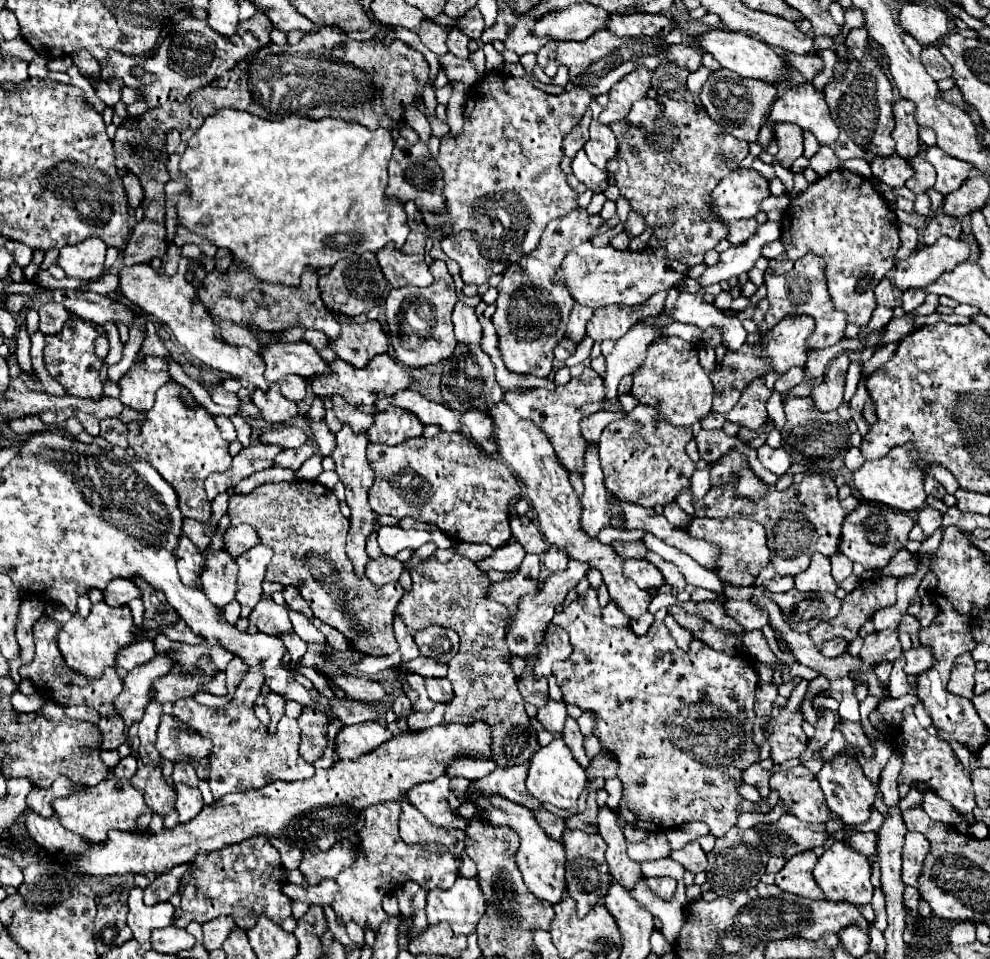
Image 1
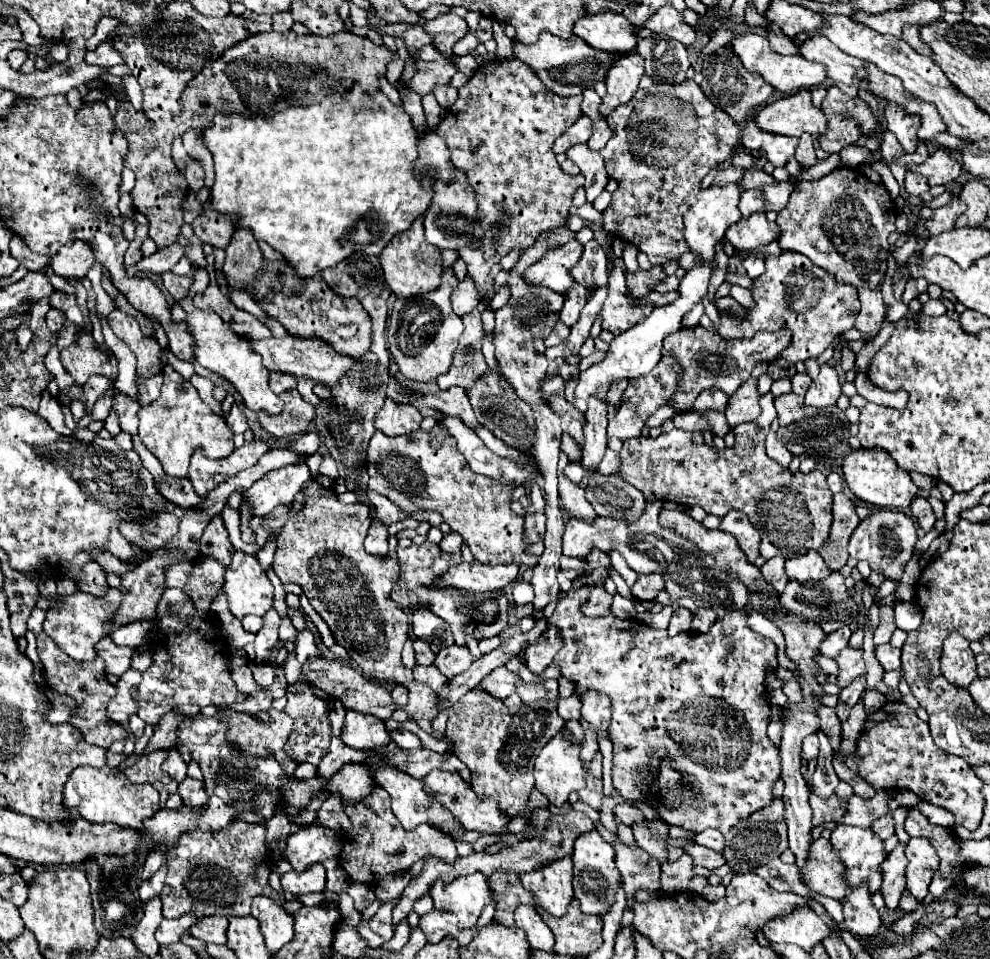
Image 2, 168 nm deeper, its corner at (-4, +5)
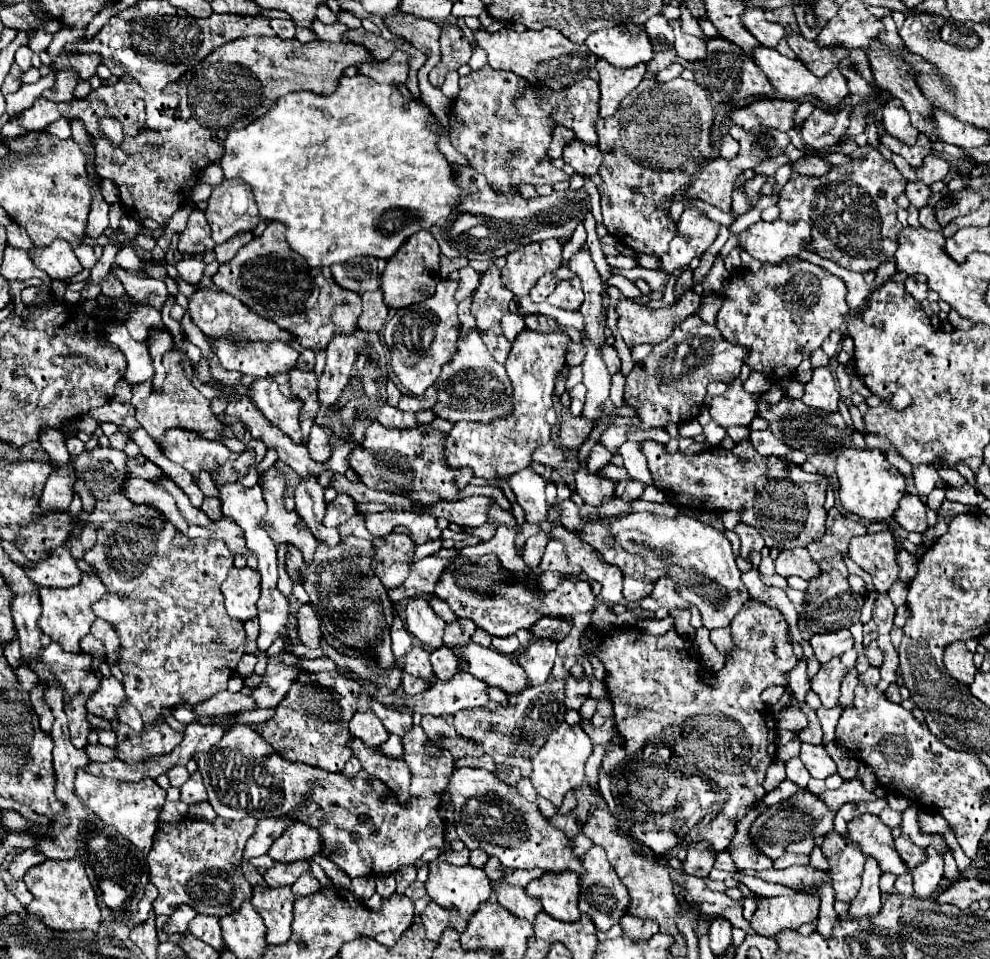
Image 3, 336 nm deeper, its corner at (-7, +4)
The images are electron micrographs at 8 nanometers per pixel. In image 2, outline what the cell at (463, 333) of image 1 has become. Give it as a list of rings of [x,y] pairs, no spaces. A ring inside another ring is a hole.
[[[466,274],[466,278],[456,286],[456,290],[452,292],[452,310],[458,316],[464,316],[468,312],[472,312],[478,306],[478,296],[476,296],[476,288],[474,282],[470,278],[470,274]]]

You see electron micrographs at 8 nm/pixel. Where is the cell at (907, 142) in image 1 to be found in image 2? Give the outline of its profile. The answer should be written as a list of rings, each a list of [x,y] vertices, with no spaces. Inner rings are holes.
[[[886,104],[884,118],[886,118],[886,128],[898,138],[904,152],[912,154],[916,150],[916,146],[918,146],[916,132],[918,132],[918,126],[920,126],[920,118],[906,114],[896,104]]]

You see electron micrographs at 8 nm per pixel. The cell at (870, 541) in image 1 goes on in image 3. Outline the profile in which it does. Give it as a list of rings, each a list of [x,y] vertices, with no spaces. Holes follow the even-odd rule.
[[[891,531],[853,537],[849,557],[873,577],[873,585],[879,593],[887,593],[889,587],[899,579],[897,541]]]

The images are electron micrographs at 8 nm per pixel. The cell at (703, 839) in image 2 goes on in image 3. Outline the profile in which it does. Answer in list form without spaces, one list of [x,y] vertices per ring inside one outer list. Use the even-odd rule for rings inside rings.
[[[757,803],[757,807],[749,809],[749,815],[745,819],[741,819],[741,823],[735,829],[735,835],[729,843],[729,853],[731,859],[735,861],[737,869],[771,869],[773,861],[767,859],[763,853],[759,853],[753,845],[751,839],[747,837],[747,827],[751,827],[751,823],[755,821],[755,817],[759,813],[763,813],[767,807],[763,803]]]

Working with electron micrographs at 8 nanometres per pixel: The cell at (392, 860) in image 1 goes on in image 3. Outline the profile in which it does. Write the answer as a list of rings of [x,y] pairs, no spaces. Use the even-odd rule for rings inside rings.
[[[233,725],[225,731],[223,739],[209,751],[209,753],[197,753],[195,761],[199,765],[199,773],[203,775],[203,783],[209,791],[209,803],[213,805],[215,813],[223,819],[241,819],[243,813],[249,811],[267,811],[271,815],[291,815],[297,817],[303,823],[311,823],[311,827],[319,829],[323,835],[323,857],[333,861],[337,867],[341,867],[351,879],[365,877],[365,875],[381,875],[381,873],[393,873],[399,867],[415,865],[415,861],[431,847],[443,847],[445,843],[445,823],[437,815],[437,807],[441,803],[441,795],[445,793],[449,785],[449,777],[453,771],[453,757],[447,749],[439,751],[439,757],[429,755],[429,741],[425,731],[415,725],[405,737],[405,763],[409,765],[413,773],[411,781],[411,805],[409,809],[399,807],[399,801],[395,799],[393,791],[387,789],[379,779],[373,775],[365,775],[365,771],[359,771],[353,781],[345,781],[341,773],[329,773],[319,771],[319,767],[303,765],[299,761],[291,763],[283,757],[279,757],[269,743],[263,741],[263,737],[253,731],[249,725]],[[307,799],[307,805],[301,809],[301,813],[295,813],[293,809]]]

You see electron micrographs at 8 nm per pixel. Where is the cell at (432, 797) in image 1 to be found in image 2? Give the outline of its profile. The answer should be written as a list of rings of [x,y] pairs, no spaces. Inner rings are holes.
[[[432,770],[424,778],[424,784],[426,784],[426,792],[432,798],[436,798],[440,804],[444,804],[452,812],[452,816],[460,822],[460,826],[464,826],[464,830],[474,830],[480,834],[496,834],[496,836],[508,834],[508,824],[510,824],[508,814],[504,814],[500,806],[496,806],[494,798],[480,798],[458,772]]]

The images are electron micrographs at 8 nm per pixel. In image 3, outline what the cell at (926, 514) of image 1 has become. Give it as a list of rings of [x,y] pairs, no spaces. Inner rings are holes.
[[[907,493],[901,503],[899,511],[895,511],[895,521],[907,531],[923,533],[927,529],[927,505],[921,501],[919,495]]]

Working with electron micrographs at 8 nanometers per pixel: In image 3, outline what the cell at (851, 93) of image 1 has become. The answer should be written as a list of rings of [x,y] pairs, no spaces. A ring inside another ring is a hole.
[[[815,107],[813,113],[801,125],[801,137],[807,149],[825,149],[839,143],[847,131],[851,119],[851,107],[827,111],[825,107]]]

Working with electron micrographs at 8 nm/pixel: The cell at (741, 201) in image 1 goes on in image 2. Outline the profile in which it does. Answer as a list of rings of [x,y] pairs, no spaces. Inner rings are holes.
[[[736,182],[726,186],[710,186],[708,190],[702,190],[698,194],[696,202],[684,214],[684,240],[688,242],[688,248],[694,256],[700,256],[702,260],[714,258],[716,254],[714,246],[718,244],[718,240],[724,238],[728,226],[736,224],[742,218],[738,210],[738,200],[740,200],[740,188]]]

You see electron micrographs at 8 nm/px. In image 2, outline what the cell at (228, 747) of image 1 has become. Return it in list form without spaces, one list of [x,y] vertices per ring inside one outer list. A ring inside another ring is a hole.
[[[270,708],[267,711],[261,711],[257,714],[238,714],[234,710],[220,710],[220,714],[224,716],[224,722],[228,724],[228,740],[232,744],[236,744],[242,752],[246,752],[248,756],[268,756],[268,754],[274,754],[276,760],[284,766],[284,770],[292,776],[294,770],[296,770],[296,762],[290,760],[286,754],[284,754],[284,742],[286,738],[290,736],[292,732],[292,720],[284,714],[284,712],[278,711],[274,708]]]

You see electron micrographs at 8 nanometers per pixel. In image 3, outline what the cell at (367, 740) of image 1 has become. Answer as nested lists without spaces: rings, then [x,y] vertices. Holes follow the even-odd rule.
[[[367,701],[361,703],[361,707],[355,711],[353,719],[349,721],[349,733],[351,737],[361,739],[367,747],[377,747],[387,741],[389,733],[381,725],[379,717],[369,709]]]

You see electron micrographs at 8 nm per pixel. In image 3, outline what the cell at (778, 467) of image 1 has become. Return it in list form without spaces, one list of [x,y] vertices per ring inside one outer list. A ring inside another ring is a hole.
[[[769,429],[751,431],[751,443],[757,449],[757,453],[763,455],[763,457],[771,457],[771,455],[781,457],[781,459],[787,459],[787,461],[791,461],[795,465],[803,465],[805,459],[807,459],[801,451],[791,449],[785,443],[781,443],[779,439],[775,439],[775,435]]]

